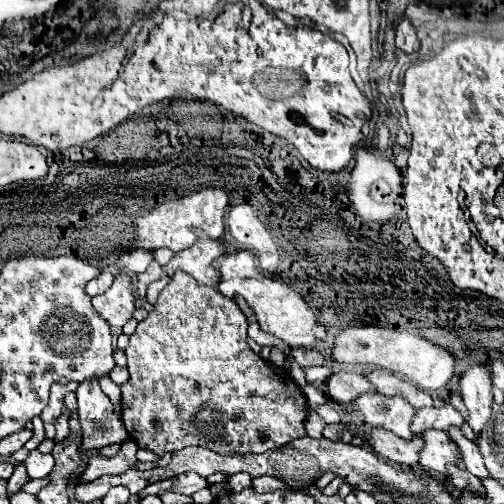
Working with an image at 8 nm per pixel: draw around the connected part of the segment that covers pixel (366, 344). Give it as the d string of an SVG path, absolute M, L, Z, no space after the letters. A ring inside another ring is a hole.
M374 325L340 331L332 347L332 361L344 365L374 365L378 369L386 369L394 375L410 379L420 389L440 389L448 385L454 375L454 357L442 347L412 333L400 333Z

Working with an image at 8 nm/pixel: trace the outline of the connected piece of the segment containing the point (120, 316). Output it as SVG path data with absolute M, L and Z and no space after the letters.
M120 273L106 293L92 297L92 305L110 327L122 329L134 317L136 309L130 277Z

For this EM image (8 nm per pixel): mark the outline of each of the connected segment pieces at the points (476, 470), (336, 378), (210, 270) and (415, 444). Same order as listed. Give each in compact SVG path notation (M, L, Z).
M452 427L452 429L448 431L448 435L450 435L452 439L456 439L456 445L460 447L460 451L462 451L462 455L464 455L462 459L464 459L466 471L472 473L474 477L478 477L480 481L482 481L482 479L488 479L490 475L488 475L488 469L484 467L484 459L482 459L482 455L480 455L478 445L476 445L474 441L466 439L458 427Z
M340 371L334 373L328 381L328 395L336 401L336 403L350 403L356 397L360 397L362 393L368 391L376 391L376 387L372 387L372 383L358 373L350 373L350 371Z
M200 239L192 247L176 253L162 269L168 277L172 277L178 269L190 273L200 285L216 287L218 271L212 267L214 259L224 255L224 245L212 239Z
M364 427L366 431L366 445L382 459L392 461L392 463L400 463L400 465L416 465L418 463L418 453L424 447L424 439L422 437L414 437L410 441L400 439L396 435L392 435L386 429L372 429L372 427Z

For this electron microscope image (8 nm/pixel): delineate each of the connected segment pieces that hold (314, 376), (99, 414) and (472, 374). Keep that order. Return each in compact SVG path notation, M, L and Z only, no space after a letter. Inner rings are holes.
M314 366L310 367L310 369L304 369L304 373L306 373L308 383L318 385L318 383L324 382L333 371L329 366Z
M96 379L80 383L76 399L84 451L110 443L122 443L128 437L122 417L114 411L110 399L102 393Z
M472 365L460 379L460 395L468 409L468 425L476 435L480 435L492 413L490 405L494 401L490 389L490 369L486 369L484 365Z

